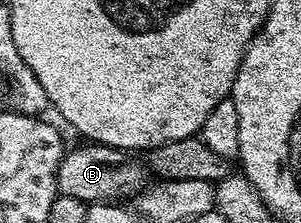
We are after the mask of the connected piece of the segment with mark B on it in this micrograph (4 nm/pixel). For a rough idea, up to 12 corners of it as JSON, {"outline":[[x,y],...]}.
{"outline":[[109,145],[69,148],[59,195],[120,203],[144,192],[143,160]]}

